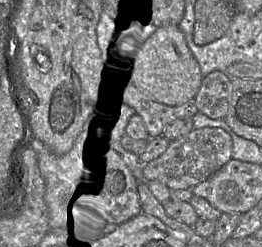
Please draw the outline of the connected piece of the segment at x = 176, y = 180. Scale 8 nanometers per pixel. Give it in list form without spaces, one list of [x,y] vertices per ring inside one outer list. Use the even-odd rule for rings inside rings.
[[[204,127],[170,141],[166,151],[143,167],[143,179],[156,180],[169,189],[189,189],[204,182],[232,159],[232,138],[221,128]]]

